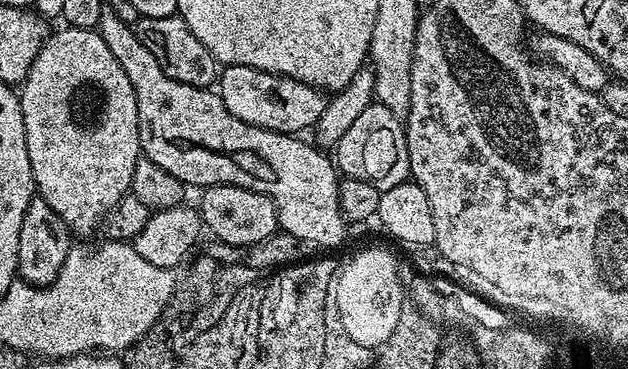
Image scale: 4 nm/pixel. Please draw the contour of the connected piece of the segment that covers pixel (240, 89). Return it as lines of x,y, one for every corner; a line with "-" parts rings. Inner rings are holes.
228,65
219,75
219,94
223,105
239,121
255,125
259,129
274,131
280,135
297,135
316,128
319,117
323,117
327,95
324,90
295,81
286,75
272,75
247,65

